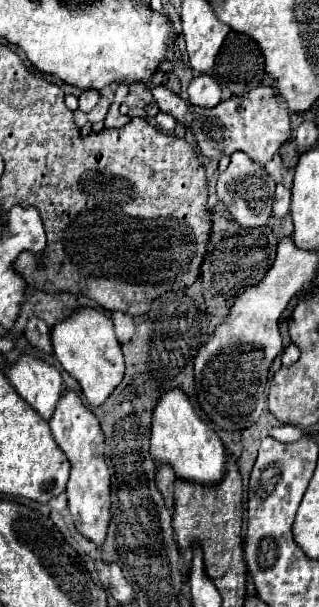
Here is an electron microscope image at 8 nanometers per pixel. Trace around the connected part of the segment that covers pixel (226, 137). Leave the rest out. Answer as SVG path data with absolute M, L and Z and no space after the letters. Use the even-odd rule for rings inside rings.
M162 84L148 90L162 112L172 114L180 124L188 128L188 132L198 142L200 156L204 158L222 158L224 154L232 154L234 150L246 150L246 154L250 154L254 162L266 164L290 136L290 110L272 86L252 88L250 92L232 96L210 110L186 104L178 94L170 92Z

